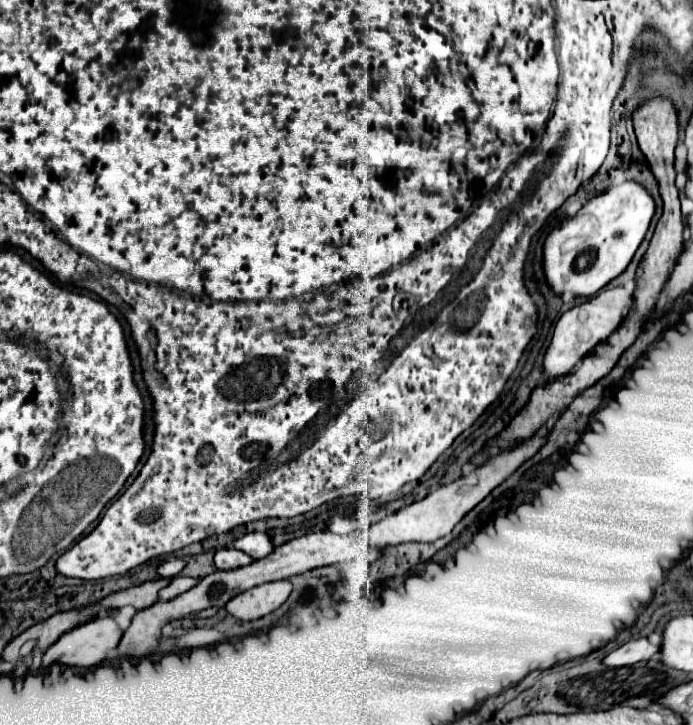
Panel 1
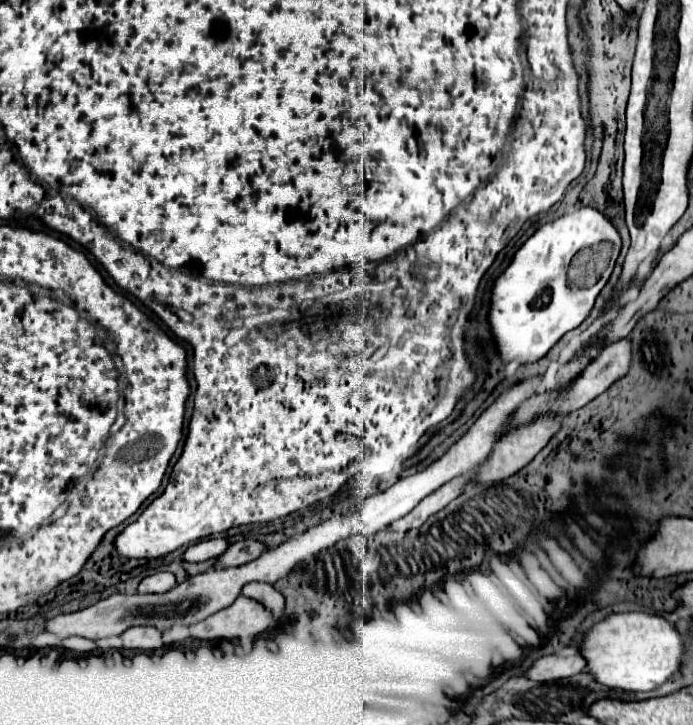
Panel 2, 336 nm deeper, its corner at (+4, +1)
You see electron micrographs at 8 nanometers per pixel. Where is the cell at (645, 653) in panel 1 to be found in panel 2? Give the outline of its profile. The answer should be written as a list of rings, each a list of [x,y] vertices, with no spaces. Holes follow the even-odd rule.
[[[571,654],[571,656],[543,656],[539,658],[527,672],[527,678],[537,680],[537,682],[553,682],[561,678],[569,678],[573,674],[585,672],[587,670],[587,660],[581,654]]]

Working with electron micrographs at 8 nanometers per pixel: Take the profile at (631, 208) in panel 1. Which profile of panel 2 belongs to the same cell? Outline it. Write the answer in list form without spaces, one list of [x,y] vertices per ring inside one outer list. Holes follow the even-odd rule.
[[[583,206],[571,214],[565,214],[545,226],[541,226],[513,256],[509,268],[497,278],[491,296],[489,322],[499,348],[499,354],[505,362],[519,360],[521,364],[535,362],[543,358],[553,344],[569,330],[577,328],[591,312],[597,294],[607,284],[613,264],[621,250],[621,236],[613,226],[611,218],[593,208]],[[609,240],[613,242],[611,264],[597,284],[591,288],[573,288],[567,282],[567,270],[571,258],[585,246],[595,242]]]

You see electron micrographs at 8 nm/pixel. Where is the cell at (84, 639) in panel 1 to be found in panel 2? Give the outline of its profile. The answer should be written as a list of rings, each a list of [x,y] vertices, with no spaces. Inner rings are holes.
[[[131,626],[121,634],[123,648],[131,650],[155,650],[165,646],[161,640],[161,632],[153,626]]]

